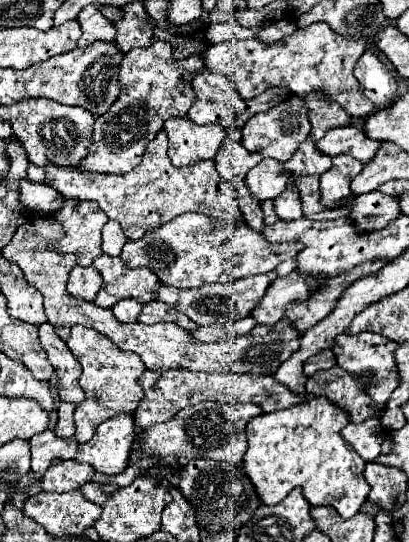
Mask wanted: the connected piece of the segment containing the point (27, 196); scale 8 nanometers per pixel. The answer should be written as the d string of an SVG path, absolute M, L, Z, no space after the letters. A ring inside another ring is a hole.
M29 179L21 181L21 201L31 209L31 211L41 211L41 213L55 213L61 203L63 197L51 187L51 185L39 185L39 183L31 183Z

